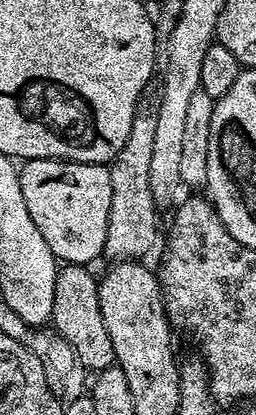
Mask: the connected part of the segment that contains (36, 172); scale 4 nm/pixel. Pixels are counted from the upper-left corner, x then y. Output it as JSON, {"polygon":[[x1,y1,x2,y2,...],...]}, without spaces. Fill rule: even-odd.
{"polygon":[[54,159,27,161,24,166,19,169,19,178,25,207,29,207,29,216,37,223,37,231,45,235,56,259,90,266,94,257,102,258,112,198,108,166]]}

